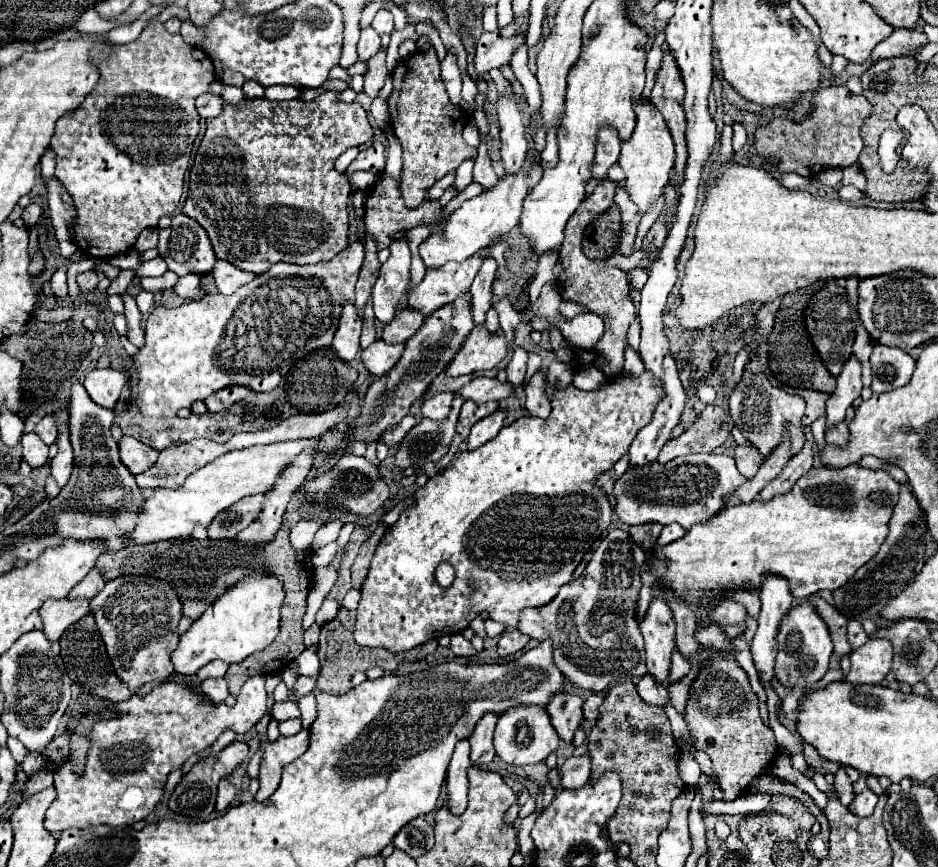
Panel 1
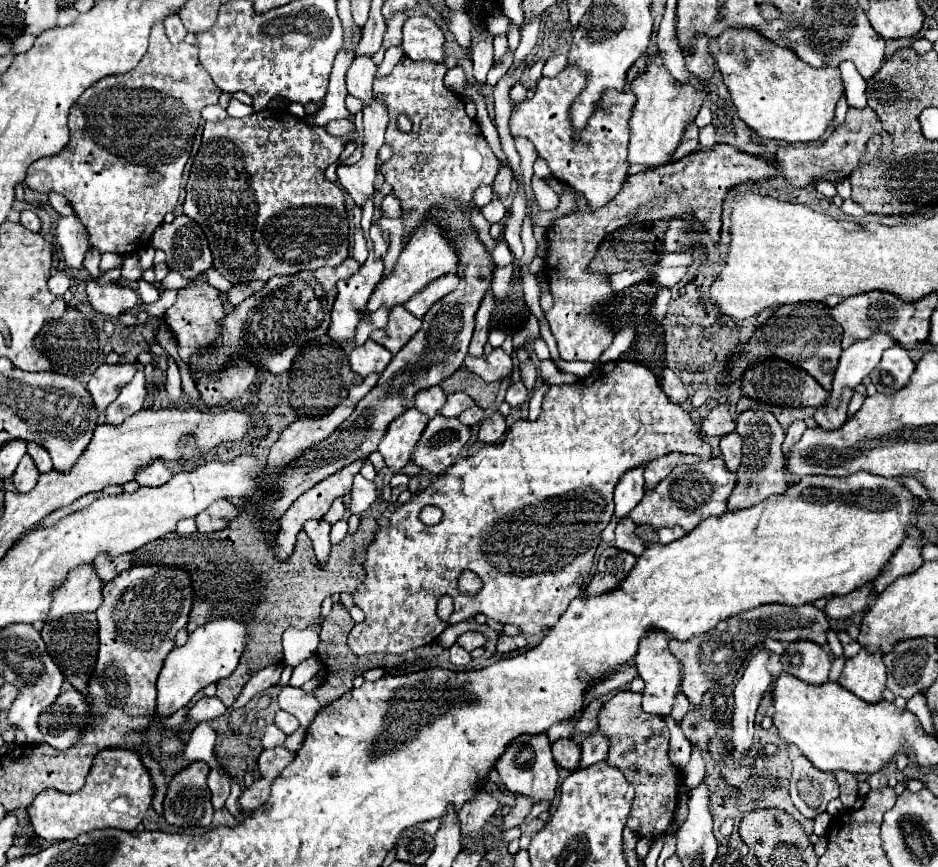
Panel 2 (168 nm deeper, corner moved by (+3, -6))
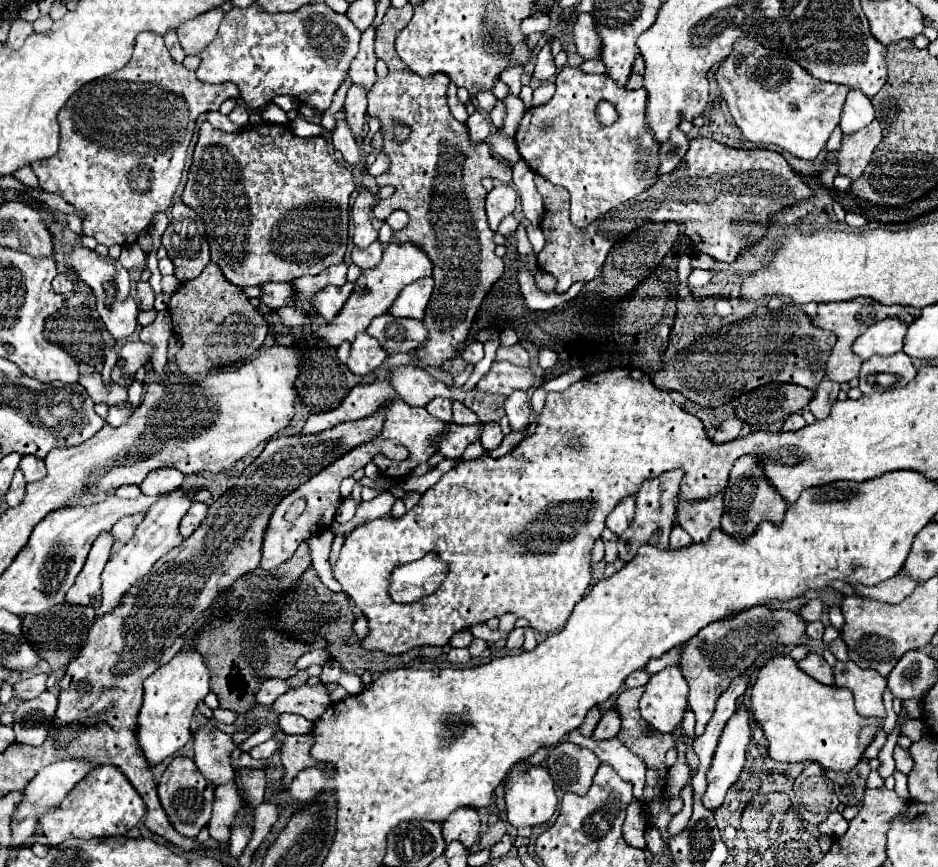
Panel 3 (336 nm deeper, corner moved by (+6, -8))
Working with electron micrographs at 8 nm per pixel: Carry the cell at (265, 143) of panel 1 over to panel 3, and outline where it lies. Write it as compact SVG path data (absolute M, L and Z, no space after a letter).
M203 122L199 128L199 140L193 152L193 164L189 168L189 178L183 190L183 202L187 206L193 206L193 210L197 210L197 214L201 214L205 228L207 228L207 238L211 244L211 260L217 262L217 266L223 270L225 278L229 282L235 282L237 286L245 288L245 286L261 286L265 282L287 282L293 278L301 278L305 274L319 274L325 268L329 268L331 264L339 264L343 262L343 254L347 248L347 222L349 222L349 196L355 190L355 182L351 172L337 164L331 158L327 140L323 136L315 136L315 138L297 138L291 134L289 126L281 126L281 124L259 124L255 128L245 128L237 134L225 134L223 130L213 128L209 122Z

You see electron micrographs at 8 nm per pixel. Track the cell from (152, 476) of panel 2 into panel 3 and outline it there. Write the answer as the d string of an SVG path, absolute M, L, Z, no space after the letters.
M161 468L161 470L149 472L145 482L139 488L147 496L159 496L159 494L179 488L183 484L183 480L185 480L183 472L179 472L175 468Z

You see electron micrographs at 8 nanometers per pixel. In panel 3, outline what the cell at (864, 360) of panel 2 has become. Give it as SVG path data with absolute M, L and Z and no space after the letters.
M885 318L881 322L875 322L873 326L869 326L865 334L861 334L855 340L853 350L863 360L869 360L873 354L889 356L889 354L901 352L903 340L907 336L907 328L909 326L899 318Z

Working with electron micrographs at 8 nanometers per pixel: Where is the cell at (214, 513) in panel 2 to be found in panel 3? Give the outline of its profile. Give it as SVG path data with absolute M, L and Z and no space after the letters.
M193 502L189 512L183 516L181 524L179 524L179 532L183 538L189 538L189 534L193 534L193 530L203 522L205 518L205 512L207 512L207 504L203 502Z

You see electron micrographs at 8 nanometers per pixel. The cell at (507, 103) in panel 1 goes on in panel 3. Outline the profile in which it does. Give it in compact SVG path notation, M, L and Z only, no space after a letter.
M495 186L487 194L487 218L493 232L497 232L501 220L507 214L513 214L517 206L517 194L511 186Z

